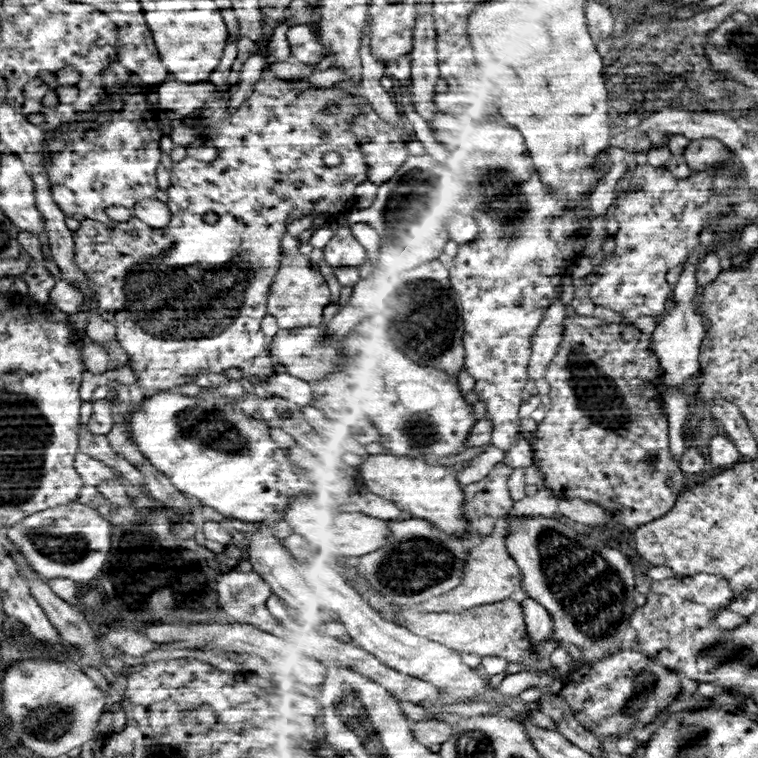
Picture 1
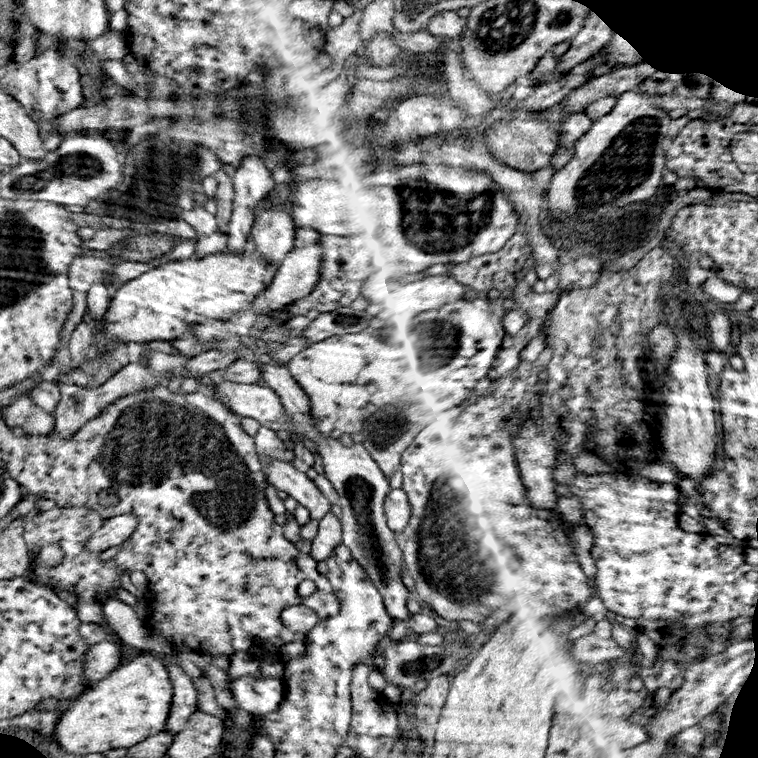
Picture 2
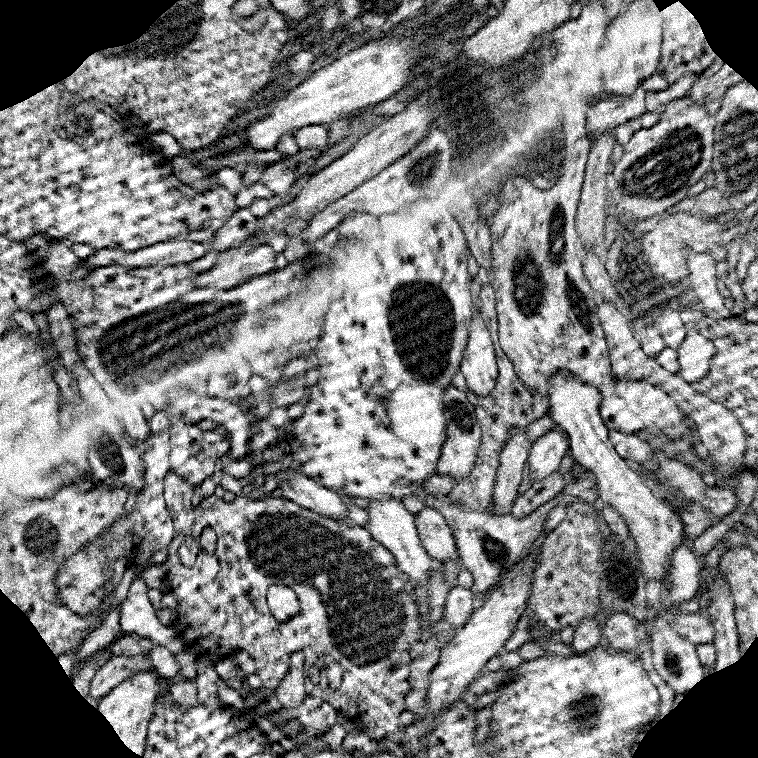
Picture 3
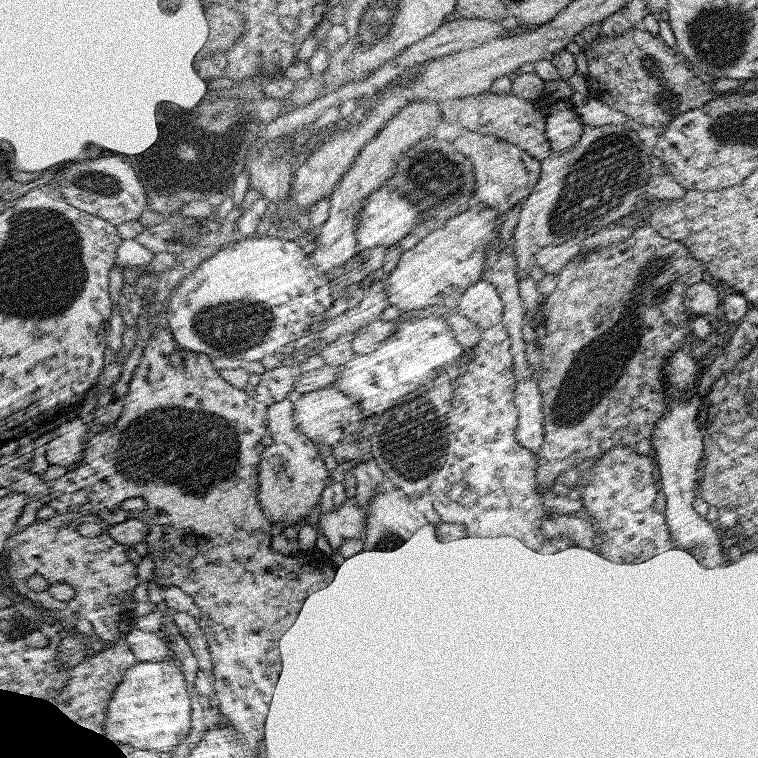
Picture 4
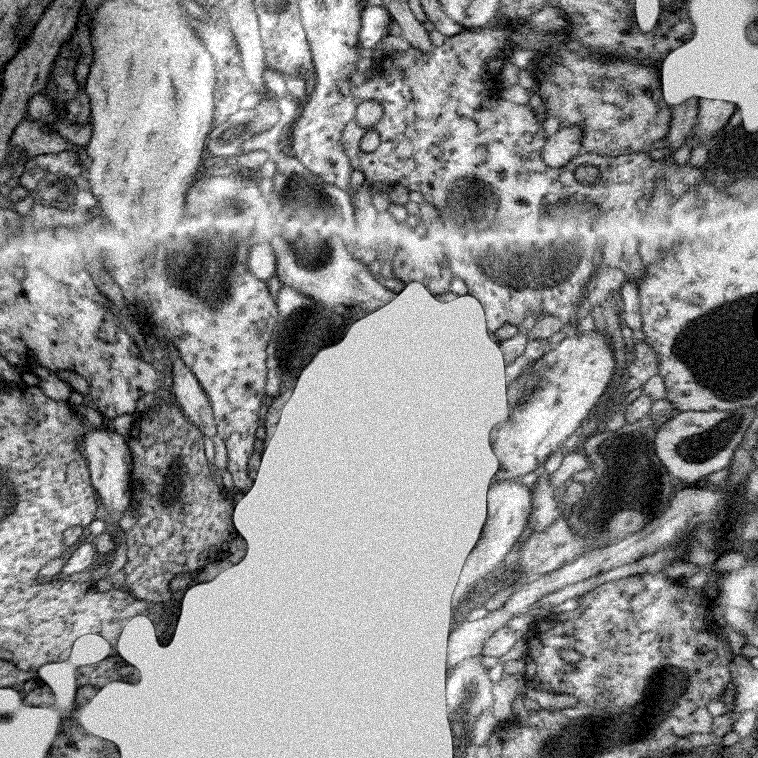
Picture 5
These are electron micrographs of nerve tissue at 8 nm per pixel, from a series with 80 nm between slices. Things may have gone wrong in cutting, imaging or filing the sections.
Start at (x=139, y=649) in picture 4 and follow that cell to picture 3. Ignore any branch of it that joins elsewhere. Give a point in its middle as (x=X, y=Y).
(x=355, y=607)

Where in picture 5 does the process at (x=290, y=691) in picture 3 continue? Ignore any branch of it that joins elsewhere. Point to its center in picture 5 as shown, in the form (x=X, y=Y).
(x=564, y=145)

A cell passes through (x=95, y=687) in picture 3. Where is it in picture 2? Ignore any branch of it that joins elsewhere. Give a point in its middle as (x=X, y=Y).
(x=185, y=696)

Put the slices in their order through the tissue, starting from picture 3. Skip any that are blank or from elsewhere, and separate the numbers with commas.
3, 2, 5, 1, 4

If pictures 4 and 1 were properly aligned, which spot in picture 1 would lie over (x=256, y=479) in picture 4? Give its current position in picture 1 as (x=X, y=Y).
(x=258, y=279)

